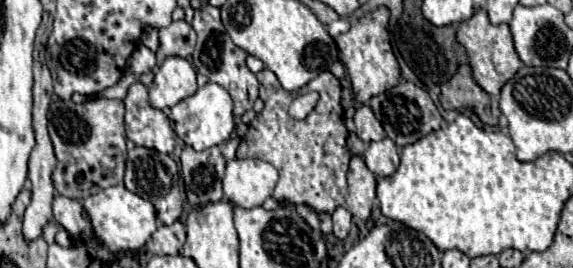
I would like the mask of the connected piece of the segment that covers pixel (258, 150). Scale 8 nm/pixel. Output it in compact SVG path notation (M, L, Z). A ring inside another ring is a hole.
M264 68L256 76L262 88L260 98L264 100L264 110L250 122L248 134L242 138L236 156L258 158L278 170L280 180L276 184L274 198L282 208L296 208L300 204L306 204L318 214L332 214L336 206L344 206L344 196L348 194L346 174L352 156L346 148L348 130L344 126L344 110L340 106L340 82L330 72L324 72L308 86L304 86L304 90L286 92L272 70ZM310 90L316 90L320 94L316 108L306 120L294 120L286 112L286 106L290 106L290 102L298 94Z

